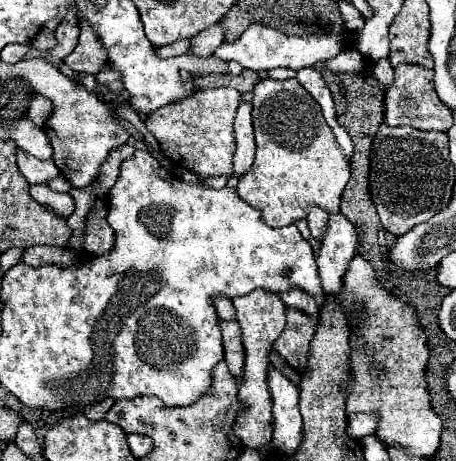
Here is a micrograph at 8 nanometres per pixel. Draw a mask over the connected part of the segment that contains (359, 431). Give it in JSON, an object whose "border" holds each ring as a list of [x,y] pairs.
{"border":[[[358,413],[348,415],[346,432],[355,438],[363,438],[377,429],[377,413]]]}

